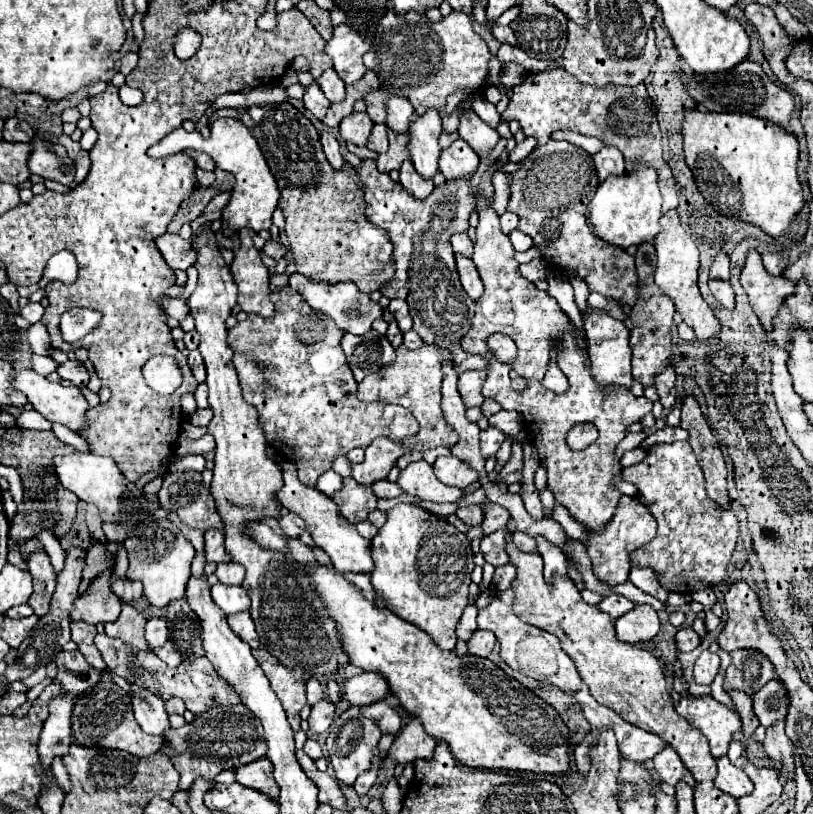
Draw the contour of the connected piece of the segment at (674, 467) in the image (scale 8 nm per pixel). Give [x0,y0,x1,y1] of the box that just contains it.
[620,440,740,594]

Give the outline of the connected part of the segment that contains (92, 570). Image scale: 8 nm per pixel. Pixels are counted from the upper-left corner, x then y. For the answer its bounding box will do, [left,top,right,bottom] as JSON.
[80,544,110,592]

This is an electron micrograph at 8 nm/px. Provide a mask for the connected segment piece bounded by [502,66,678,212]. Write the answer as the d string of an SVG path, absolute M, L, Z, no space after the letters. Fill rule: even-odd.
M546 68L538 74L528 74L524 82L512 88L514 96L510 98L508 108L504 110L504 120L518 120L520 130L526 136L536 138L538 144L546 144L556 130L570 130L584 136L596 136L606 146L616 146L624 154L626 172L634 172L636 166L652 166L658 172L660 192L662 192L662 212L678 206L678 188L672 178L670 166L662 158L662 132L656 120L656 110L644 88L636 86L616 86L608 84L604 88L586 86L568 74L564 68Z

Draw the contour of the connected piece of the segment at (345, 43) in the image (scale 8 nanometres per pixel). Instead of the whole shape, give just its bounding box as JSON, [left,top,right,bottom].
[324,24,370,84]

